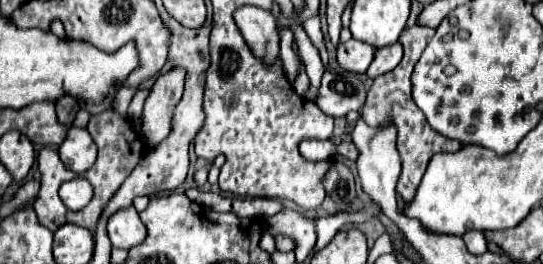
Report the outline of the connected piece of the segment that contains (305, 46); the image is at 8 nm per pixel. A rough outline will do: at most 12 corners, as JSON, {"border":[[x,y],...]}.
{"border":[[297,23],[295,47],[311,79],[307,99],[321,83],[323,63],[309,35]]}

